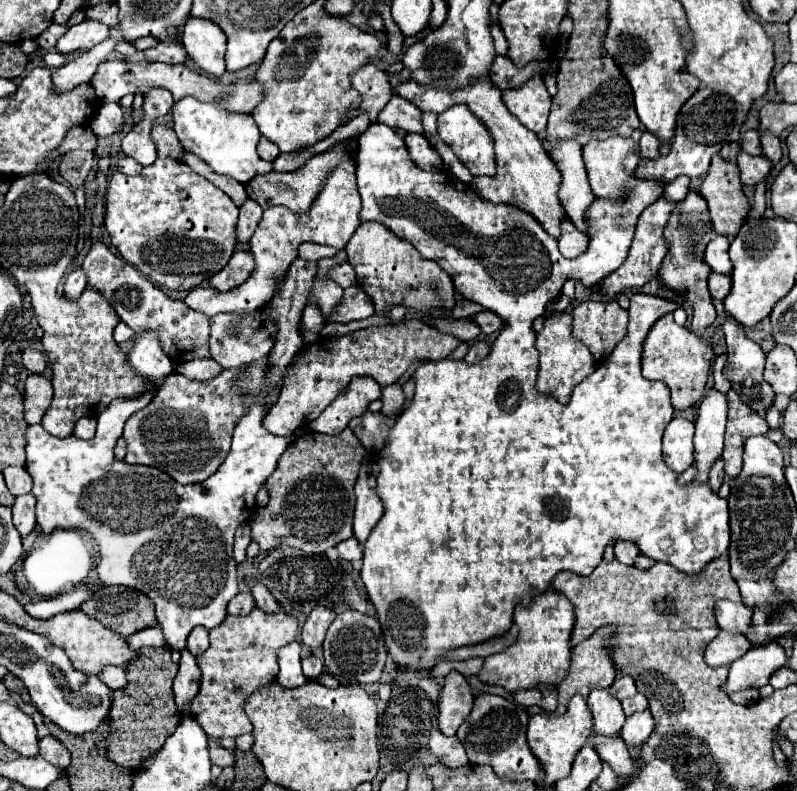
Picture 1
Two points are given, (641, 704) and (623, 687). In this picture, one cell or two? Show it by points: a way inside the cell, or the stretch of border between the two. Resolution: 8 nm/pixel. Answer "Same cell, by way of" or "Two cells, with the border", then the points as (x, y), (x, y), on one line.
Two cells, with the border (621, 702), (623, 701), (623, 699), (626, 699), (627, 697), (632, 697), (633, 695), (635, 695), (635, 693), (638, 692)

